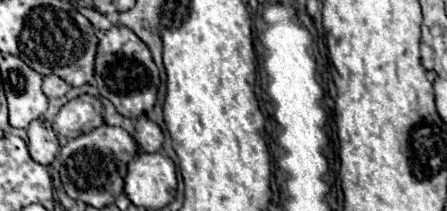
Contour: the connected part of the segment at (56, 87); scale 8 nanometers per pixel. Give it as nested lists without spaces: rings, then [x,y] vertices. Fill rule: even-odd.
[[[46,76],[44,78],[44,82],[42,82],[42,90],[44,90],[44,94],[48,96],[48,98],[62,98],[68,90],[70,90],[70,86],[62,80],[62,78],[58,78],[58,76]]]

